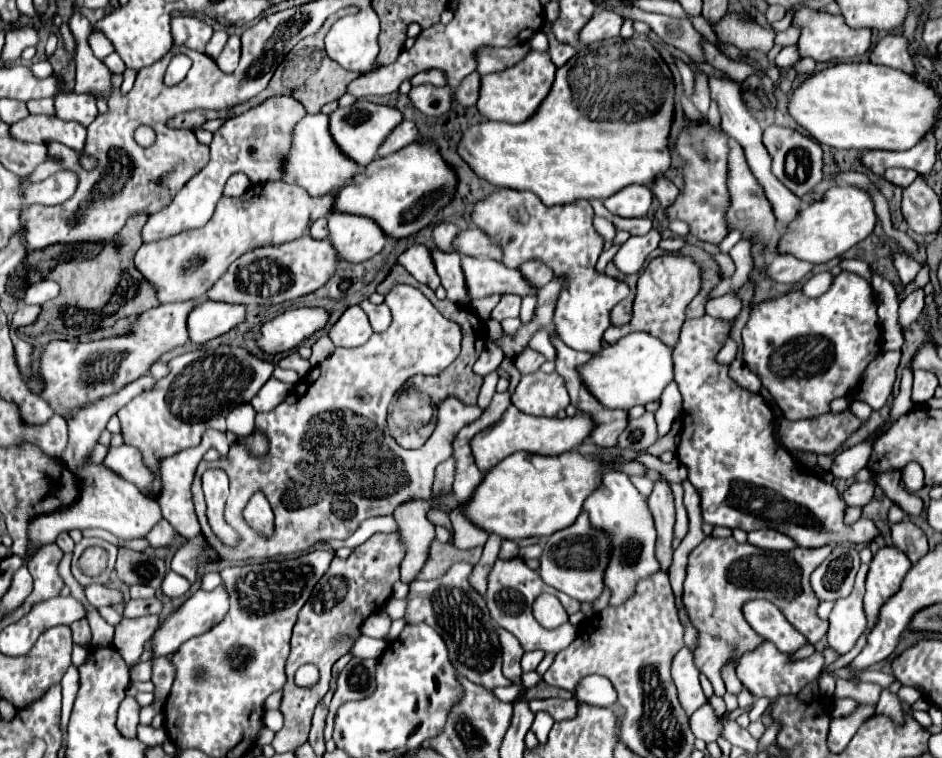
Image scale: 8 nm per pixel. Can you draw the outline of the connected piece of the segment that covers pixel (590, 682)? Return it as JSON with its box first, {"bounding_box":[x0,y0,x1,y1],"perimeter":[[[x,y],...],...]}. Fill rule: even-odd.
{"bounding_box":[576,676,618,706],"perimeter":[[[586,676],[578,684],[576,700],[590,702],[594,706],[614,706],[618,700],[618,692],[614,690],[612,682],[602,676]]]}

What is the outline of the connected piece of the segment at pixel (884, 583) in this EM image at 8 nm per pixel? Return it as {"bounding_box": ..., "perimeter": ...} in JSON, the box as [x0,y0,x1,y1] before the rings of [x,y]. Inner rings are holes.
{"bounding_box":[822,546,910,674],"perimeter":[[[884,546],[884,548],[880,548],[876,554],[874,554],[874,558],[872,558],[872,562],[870,562],[870,570],[868,570],[868,578],[866,578],[866,596],[864,596],[864,614],[866,614],[866,620],[868,620],[868,626],[866,626],[866,630],[864,630],[864,634],[858,638],[858,642],[856,642],[856,646],[848,652],[848,654],[844,654],[844,656],[840,656],[838,660],[834,660],[832,664],[828,664],[824,670],[822,670],[822,674],[828,674],[828,672],[834,672],[834,670],[838,670],[838,668],[844,668],[844,666],[848,666],[848,662],[852,662],[852,658],[866,646],[866,638],[868,638],[868,634],[870,634],[870,630],[876,626],[876,622],[878,622],[878,614],[880,614],[880,608],[886,604],[886,600],[890,598],[890,596],[894,596],[898,590],[900,590],[900,584],[902,584],[902,578],[906,576],[906,572],[910,570],[910,560],[906,558],[906,554],[902,554],[898,548],[894,548],[894,546]]]}

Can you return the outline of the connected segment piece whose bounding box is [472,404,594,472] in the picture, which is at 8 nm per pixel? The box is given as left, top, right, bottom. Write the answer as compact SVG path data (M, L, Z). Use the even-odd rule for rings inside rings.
M514 404L508 406L504 416L472 440L472 452L476 458L476 464L482 472L488 472L494 468L498 462L502 462L506 456L524 450L532 454L544 454L544 456L554 456L554 454L564 454L580 446L594 428L594 418L586 412L578 412L576 416L566 416L566 418L546 418L546 416L530 416L520 412Z

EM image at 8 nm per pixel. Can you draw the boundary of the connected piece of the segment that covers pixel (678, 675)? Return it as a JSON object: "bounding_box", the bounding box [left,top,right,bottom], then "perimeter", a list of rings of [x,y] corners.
{"bounding_box":[672,648,706,714],"perimeter":[[[682,648],[672,662],[672,678],[678,688],[678,698],[684,706],[684,710],[690,714],[706,702],[706,696],[698,682],[698,668],[694,666],[692,660],[694,658],[692,658],[690,650]]]}

